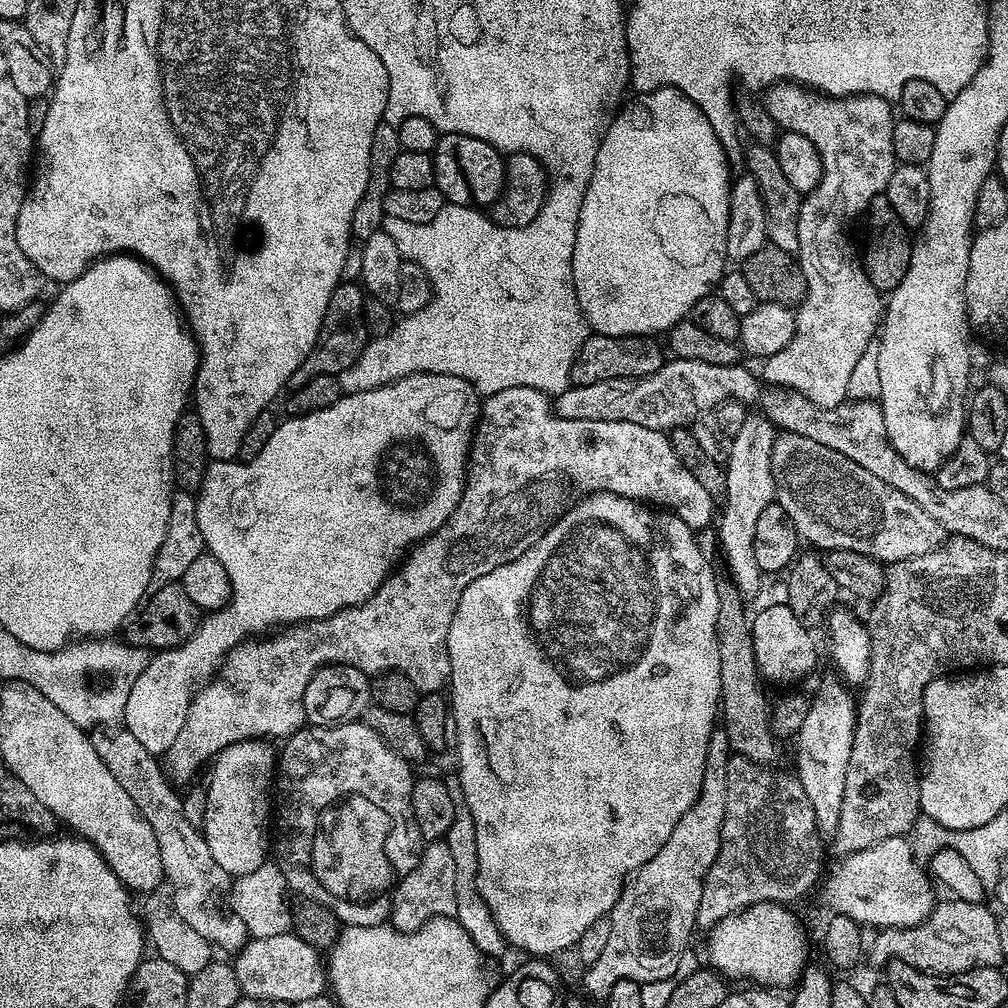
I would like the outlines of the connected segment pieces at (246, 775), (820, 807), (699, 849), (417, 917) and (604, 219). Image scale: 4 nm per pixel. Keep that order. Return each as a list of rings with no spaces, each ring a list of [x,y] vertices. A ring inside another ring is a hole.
[[[257,738],[255,740],[243,740],[232,743],[230,747],[217,755],[212,762],[212,772],[210,782],[207,781],[207,804],[206,822],[203,823],[202,831],[206,838],[210,854],[214,857],[220,869],[226,870],[229,877],[242,878],[246,874],[253,873],[267,861],[266,852],[270,850],[264,840],[266,826],[270,824],[272,818],[272,801],[270,794],[274,788],[276,778],[277,759],[275,749],[271,748],[271,743]]]
[[[824,688],[808,705],[806,722],[802,722],[799,732],[794,737],[796,743],[795,779],[799,780],[802,790],[806,790],[806,798],[810,798],[810,806],[816,815],[817,829],[835,829],[840,823],[840,811],[844,805],[844,787],[848,781],[848,767],[852,757],[852,747],[856,741],[857,701],[852,701],[848,692],[839,692],[836,688]]]
[[[722,726],[713,728],[712,737],[706,746],[706,770],[702,774],[702,790],[694,806],[690,806],[690,810],[686,810],[686,814],[678,818],[678,826],[674,826],[674,834],[670,834],[666,846],[662,846],[662,850],[658,850],[658,854],[654,854],[654,858],[650,858],[650,862],[646,862],[638,869],[636,875],[624,885],[618,902],[612,908],[610,938],[607,939],[602,954],[591,961],[592,969],[584,976],[584,988],[590,995],[607,997],[608,991],[623,979],[630,979],[642,985],[670,980],[677,975],[682,957],[685,955],[683,952],[688,948],[688,939],[696,928],[698,902],[702,902],[704,879],[720,853],[722,822],[726,818],[728,758],[731,755],[733,750],[728,744],[726,730]]]
[[[428,842],[423,845],[415,870],[406,874],[392,889],[390,897],[390,924],[397,932],[416,932],[435,916],[455,917],[454,857],[447,842]]]
[[[655,88],[653,92],[642,92],[635,98],[637,100],[630,101],[628,105],[625,103],[619,109],[621,112],[616,117],[614,117],[615,115],[611,117],[606,131],[600,137],[596,169],[590,178],[590,186],[582,198],[582,206],[578,214],[572,273],[580,309],[588,320],[589,329],[595,335],[656,338],[659,337],[659,332],[660,335],[667,333],[668,329],[675,326],[679,320],[689,319],[693,306],[702,298],[713,295],[714,289],[720,283],[720,277],[726,271],[726,261],[728,260],[726,238],[728,237],[730,196],[734,172],[729,165],[728,156],[724,152],[718,134],[714,134],[714,126],[710,126],[706,114],[702,114],[698,105],[683,92],[678,91],[677,88]]]

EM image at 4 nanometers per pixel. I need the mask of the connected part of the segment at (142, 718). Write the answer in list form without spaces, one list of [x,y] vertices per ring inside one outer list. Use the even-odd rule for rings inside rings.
[[[419,372],[381,388],[341,395],[340,400],[334,402],[334,406],[314,410],[305,416],[292,416],[287,418],[288,420],[281,419],[276,425],[274,434],[270,434],[270,442],[262,446],[257,456],[245,459],[243,462],[212,460],[205,468],[204,481],[195,493],[196,513],[198,514],[198,530],[202,530],[205,549],[223,566],[228,575],[230,589],[228,603],[217,611],[207,613],[186,643],[180,644],[177,648],[157,651],[149,659],[146,670],[142,670],[134,686],[130,686],[130,696],[126,698],[126,710],[122,721],[123,727],[128,728],[130,734],[134,734],[134,738],[138,738],[138,742],[142,742],[142,746],[146,746],[146,750],[150,750],[153,756],[163,757],[168,751],[170,742],[174,742],[174,738],[178,736],[178,730],[182,728],[182,722],[186,718],[188,707],[198,686],[203,685],[213,674],[219,673],[225,656],[233,652],[236,645],[243,644],[249,634],[264,634],[269,630],[279,629],[281,626],[303,624],[306,620],[321,620],[327,616],[333,616],[335,612],[340,612],[344,608],[365,604],[376,593],[378,586],[382,586],[382,582],[388,579],[397,565],[405,559],[409,549],[430,534],[437,532],[448,521],[450,514],[454,514],[464,493],[464,482],[468,470],[468,450],[472,446],[472,437],[481,407],[481,397],[469,380],[454,378],[446,374]]]

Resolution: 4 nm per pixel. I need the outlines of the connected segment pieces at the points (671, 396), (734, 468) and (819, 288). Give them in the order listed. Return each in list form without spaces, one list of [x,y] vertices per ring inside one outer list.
[[[672,358],[649,376],[639,376],[633,380],[618,378],[606,382],[594,382],[590,386],[572,384],[561,396],[555,397],[554,407],[556,415],[562,418],[574,418],[586,422],[634,422],[634,426],[646,426],[650,430],[667,433],[671,429],[691,425],[692,420],[698,418],[698,414],[713,411],[717,404],[723,404],[726,400],[738,400],[745,406],[751,405],[751,400],[756,400],[760,396],[761,381],[758,376],[756,381],[755,374],[744,367],[743,363],[710,366],[706,362]]]
[[[752,418],[742,422],[742,430],[732,437],[728,462],[723,469],[726,476],[726,500],[722,505],[724,513],[718,516],[720,552],[732,575],[730,580],[735,591],[744,598],[754,595],[760,588],[762,573],[758,562],[754,562],[754,529],[762,510],[766,510],[766,506],[774,503],[776,498],[776,483],[772,473],[774,432],[771,432],[773,429],[767,423],[764,424],[755,424]]]
[[[773,84],[771,88],[763,93],[762,103],[765,109],[770,112],[770,117],[785,132],[797,132],[806,138],[810,138],[810,142],[814,142],[814,146],[818,150],[818,154],[822,158],[824,173],[822,174],[822,182],[813,192],[807,193],[800,202],[800,217],[798,218],[798,263],[802,274],[806,278],[806,286],[808,293],[804,296],[804,301],[795,309],[796,329],[794,330],[794,338],[790,338],[790,346],[786,346],[782,350],[778,350],[778,354],[767,357],[763,361],[764,376],[763,379],[769,380],[769,385],[786,388],[793,392],[801,392],[811,404],[817,404],[820,408],[836,408],[839,404],[845,403],[849,399],[847,394],[847,386],[849,385],[850,376],[854,372],[854,366],[858,360],[866,354],[867,347],[874,343],[878,336],[878,329],[882,324],[882,293],[870,282],[868,275],[864,273],[864,265],[852,253],[852,248],[848,245],[848,236],[844,233],[844,223],[852,220],[855,216],[863,217],[865,215],[868,203],[874,197],[887,193],[888,183],[890,182],[890,174],[894,174],[897,161],[894,154],[894,128],[897,121],[895,115],[892,116],[893,105],[889,101],[882,99],[881,96],[826,96],[823,92],[817,92],[811,88],[805,88],[798,84]]]

